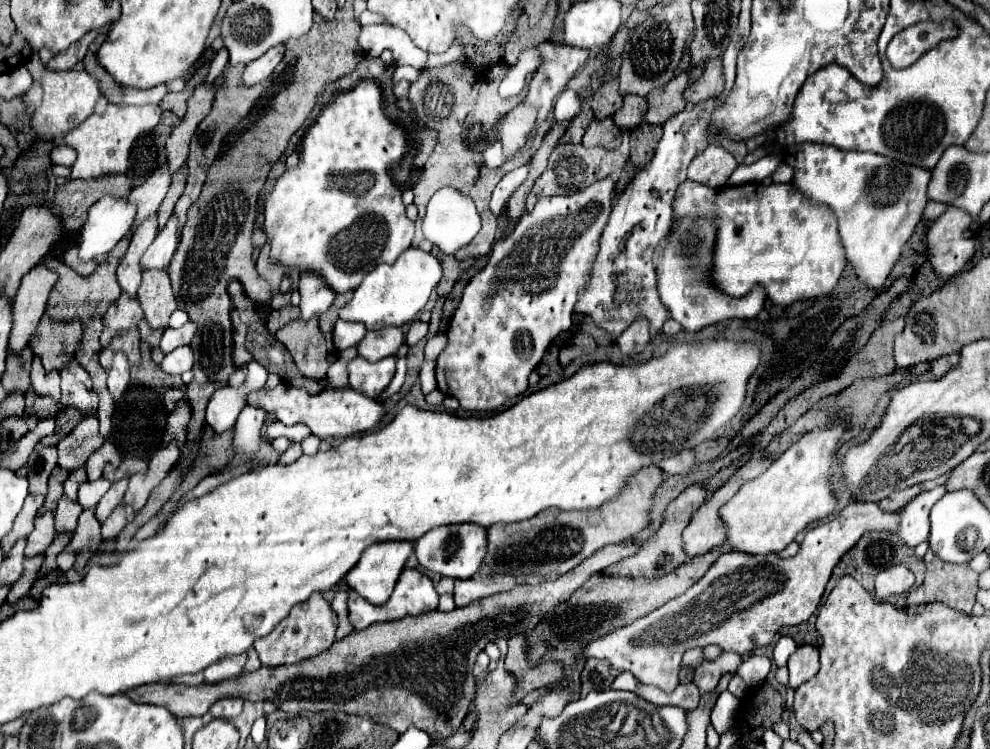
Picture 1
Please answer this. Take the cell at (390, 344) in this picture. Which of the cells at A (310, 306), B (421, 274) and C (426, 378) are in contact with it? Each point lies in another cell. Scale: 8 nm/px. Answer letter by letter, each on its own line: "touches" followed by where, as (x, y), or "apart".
A: apart
B: touches (383, 328)
C: apart

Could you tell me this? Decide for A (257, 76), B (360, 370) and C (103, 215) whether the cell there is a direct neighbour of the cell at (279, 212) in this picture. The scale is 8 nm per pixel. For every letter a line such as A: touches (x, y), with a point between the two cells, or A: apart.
A: apart
B: apart
C: apart

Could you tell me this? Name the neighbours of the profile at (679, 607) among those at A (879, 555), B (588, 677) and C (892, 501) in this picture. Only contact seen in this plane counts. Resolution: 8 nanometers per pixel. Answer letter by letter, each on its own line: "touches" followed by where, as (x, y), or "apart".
A: touches (835, 565)
B: touches (606, 661)
C: touches (883, 509)

